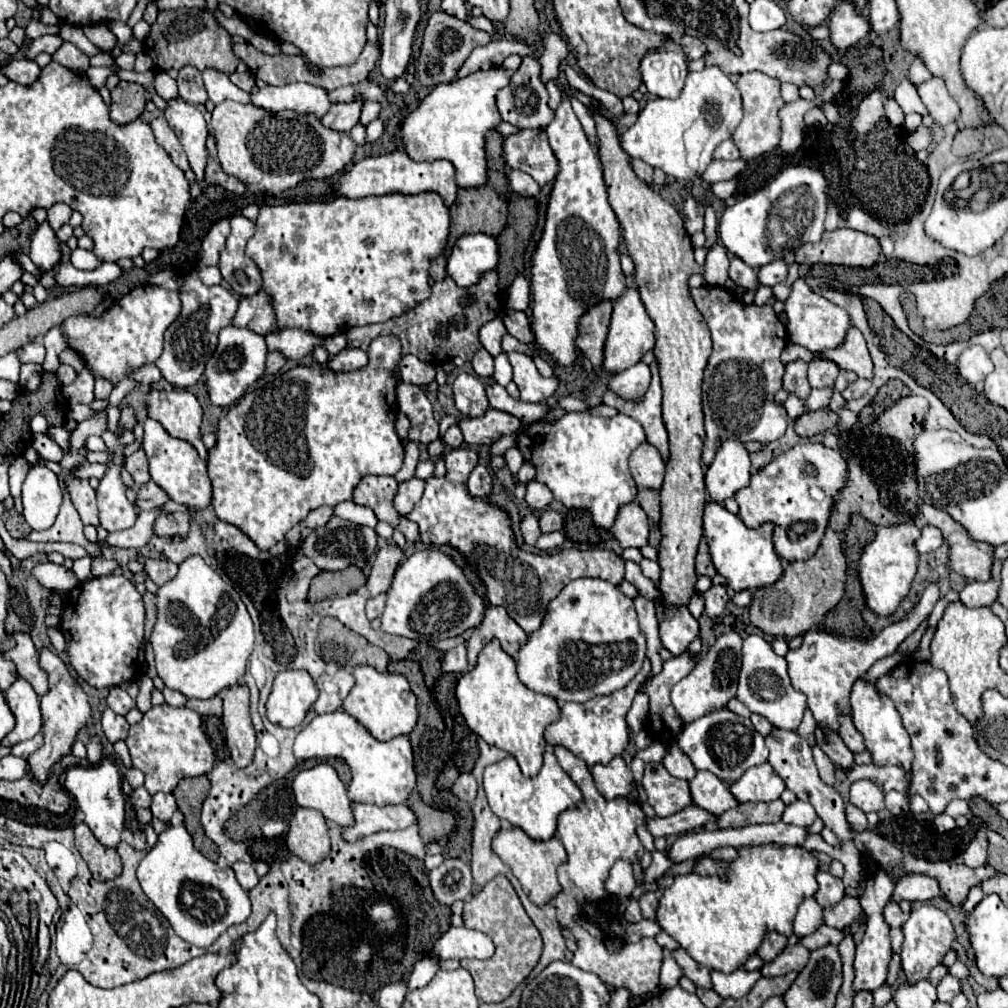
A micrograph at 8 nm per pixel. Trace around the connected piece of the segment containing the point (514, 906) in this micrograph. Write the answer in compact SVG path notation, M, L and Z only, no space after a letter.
M503 875L495 877L495 881L489 881L479 893L473 895L471 901L465 901L463 925L467 929L477 929L477 931L489 935L495 945L493 957L485 959L485 961L479 961L479 959L463 959L461 961L461 967L467 969L475 979L477 997L485 1003L505 1001L517 989L517 985L523 983L527 979L527 975L533 971L533 967L537 965L537 961L541 957L541 949L543 949L541 935L539 935L537 927L533 925L533 921L529 919L529 915L525 913L521 901L507 877L503 877Z

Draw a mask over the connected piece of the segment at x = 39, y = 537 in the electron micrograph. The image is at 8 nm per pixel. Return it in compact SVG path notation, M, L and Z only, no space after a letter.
M63 481L59 485L61 485L61 491L63 491L63 511L57 515L57 521L53 523L51 529L45 529L43 533L31 531L27 535L27 539L31 539L31 541L71 541L71 543L77 543L77 545L85 547L89 557L93 557L93 559L103 557L101 547L97 543L87 541L85 535L83 535L83 523L79 519L77 509L71 503L69 489L65 487Z

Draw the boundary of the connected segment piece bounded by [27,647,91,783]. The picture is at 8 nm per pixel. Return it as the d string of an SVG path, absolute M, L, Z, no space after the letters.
M47 647L41 649L39 665L49 675L49 691L41 697L45 743L43 743L41 749L37 749L35 753L31 753L27 761L29 761L29 773L31 773L31 777L35 781L43 783L49 777L49 769L53 767L53 763L57 763L63 755L67 755L71 751L71 745L75 741L77 731L87 723L87 719L91 715L91 707L89 707L89 699L87 699L87 693L83 691L83 687L71 677L71 673L65 667L65 663L51 649L47 649Z

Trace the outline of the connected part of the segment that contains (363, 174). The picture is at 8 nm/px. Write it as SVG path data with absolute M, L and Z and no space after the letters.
M397 149L393 153L381 155L381 157L367 157L355 167L341 175L341 179L335 183L335 191L339 195L345 195L349 199L361 199L369 195L389 195L389 193L403 193L403 195L417 195L425 191L435 191L443 197L445 205L449 207L457 197L457 183L455 183L455 167L451 161L439 159L439 161L413 161L405 151Z

